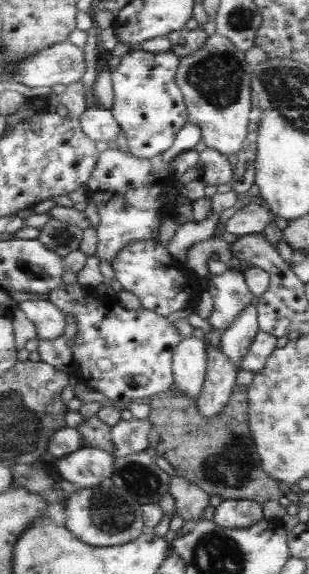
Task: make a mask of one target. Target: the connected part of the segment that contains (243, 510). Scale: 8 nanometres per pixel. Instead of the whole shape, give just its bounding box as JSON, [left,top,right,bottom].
[213,499,266,528]

